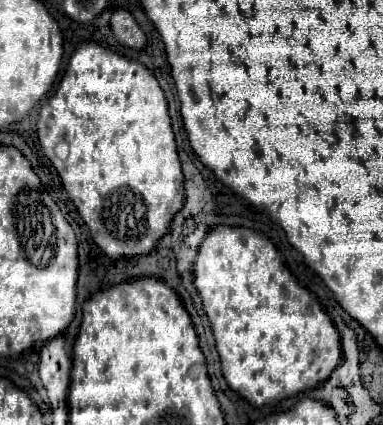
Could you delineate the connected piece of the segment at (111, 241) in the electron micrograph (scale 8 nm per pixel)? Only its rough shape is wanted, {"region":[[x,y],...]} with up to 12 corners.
{"region":[[81,42],[37,136],[95,244],[149,254],[183,204],[149,68]]}

